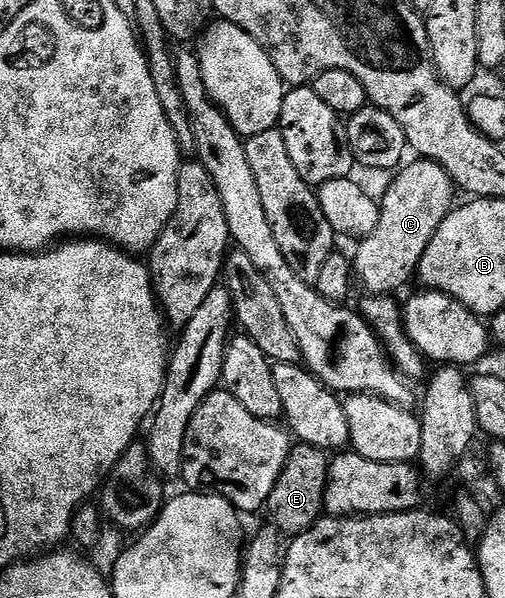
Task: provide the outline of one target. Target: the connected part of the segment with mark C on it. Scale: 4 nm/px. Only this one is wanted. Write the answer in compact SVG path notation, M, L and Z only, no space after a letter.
M422 157L414 161L416 163L408 162L398 168L396 179L381 196L376 229L361 239L360 247L353 254L354 278L367 295L394 296L394 291L416 278L419 262L425 249L429 249L429 241L433 241L433 233L437 233L441 221L445 221L456 202L457 188L441 165Z

